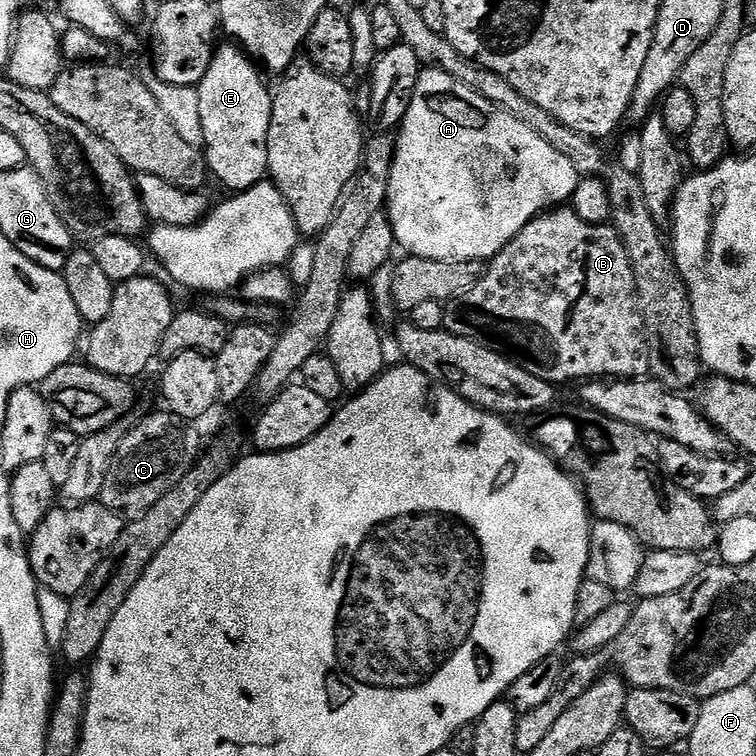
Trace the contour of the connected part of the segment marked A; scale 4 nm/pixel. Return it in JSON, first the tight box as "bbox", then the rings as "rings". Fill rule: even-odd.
{"bbox":[386,66,582,262],"rings":[[[428,66],[420,73],[418,86],[414,86],[414,98],[404,115],[404,123],[398,129],[396,157],[390,174],[386,211],[388,219],[392,222],[396,243],[401,249],[405,248],[403,250],[405,253],[422,258],[434,258],[435,260],[479,260],[487,262],[493,256],[497,256],[535,216],[571,201],[576,184],[580,179],[582,179],[581,173],[576,172],[574,166],[570,166],[570,158],[558,154],[558,150],[554,150],[554,146],[550,146],[550,142],[546,142],[538,134],[534,134],[534,130],[530,130],[530,126],[518,122],[518,118],[514,118],[494,102],[482,98],[482,94],[478,94],[470,86],[458,82],[458,78],[443,72],[441,68]]]}

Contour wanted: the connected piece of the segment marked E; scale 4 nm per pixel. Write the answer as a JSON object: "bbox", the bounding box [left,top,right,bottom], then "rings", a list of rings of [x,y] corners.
{"bbox":[198,43,273,193],"rings":[[[235,43],[217,47],[212,53],[210,70],[206,70],[206,78],[198,85],[200,93],[199,113],[202,118],[202,134],[204,144],[202,153],[207,160],[207,171],[217,176],[233,193],[244,192],[265,179],[268,170],[268,131],[270,130],[270,114],[272,113],[273,93],[268,92],[268,84],[260,77],[261,69],[254,63],[243,48]]]}

